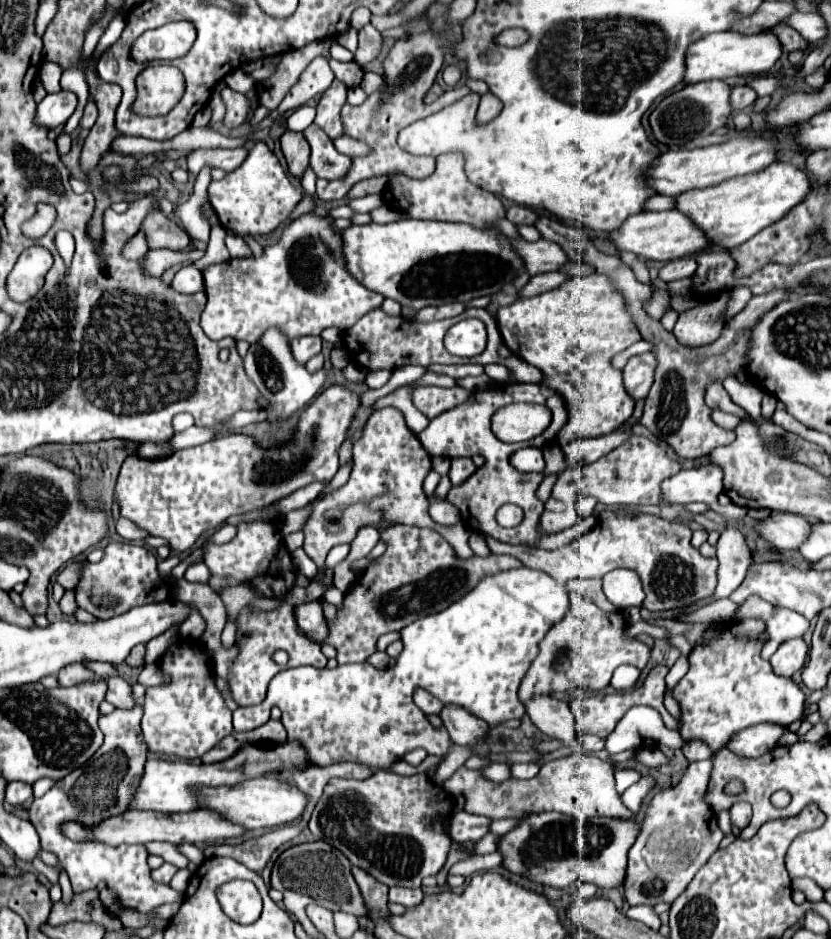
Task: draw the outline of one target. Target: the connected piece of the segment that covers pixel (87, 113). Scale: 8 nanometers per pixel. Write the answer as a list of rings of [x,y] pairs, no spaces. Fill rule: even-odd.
[[[88,99],[86,107],[84,107],[84,115],[82,115],[82,119],[80,119],[80,127],[90,129],[94,123],[96,123],[96,105],[94,105],[92,99]]]

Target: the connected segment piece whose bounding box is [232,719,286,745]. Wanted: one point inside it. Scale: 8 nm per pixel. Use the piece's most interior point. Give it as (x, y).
(273, 732)

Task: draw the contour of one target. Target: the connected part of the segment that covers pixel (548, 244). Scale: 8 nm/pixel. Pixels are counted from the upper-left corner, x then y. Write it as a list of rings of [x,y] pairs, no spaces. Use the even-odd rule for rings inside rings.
[[[508,239],[508,243],[512,247],[516,247],[516,251],[520,253],[520,259],[524,261],[524,267],[530,275],[558,271],[558,267],[568,263],[566,253],[552,241],[540,239],[536,243],[530,243],[524,239]]]

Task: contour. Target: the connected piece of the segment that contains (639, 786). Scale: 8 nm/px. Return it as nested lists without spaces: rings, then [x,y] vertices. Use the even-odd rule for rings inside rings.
[[[642,777],[636,785],[632,785],[630,789],[626,789],[622,793],[622,803],[632,811],[632,813],[638,813],[644,797],[648,795],[648,791],[656,785],[656,781],[652,777]]]

